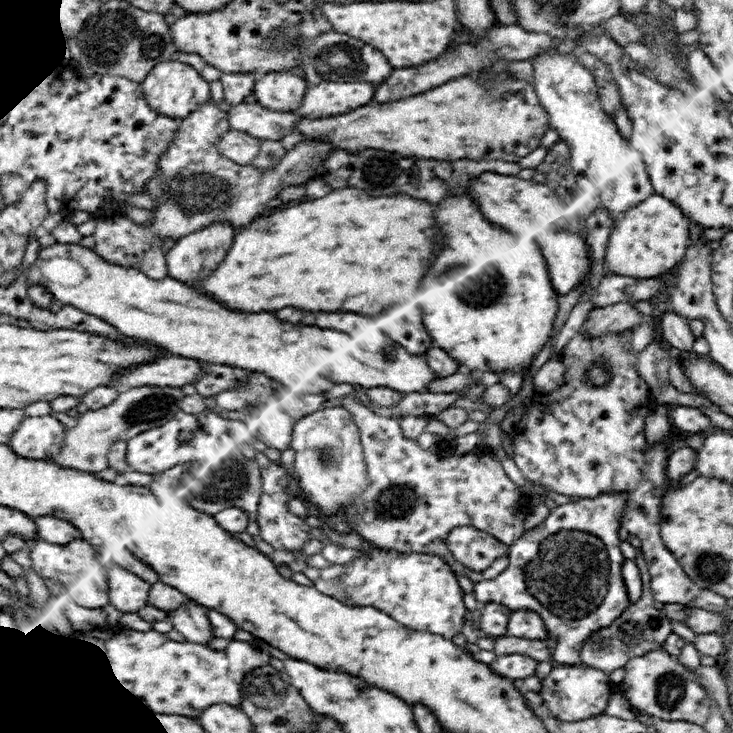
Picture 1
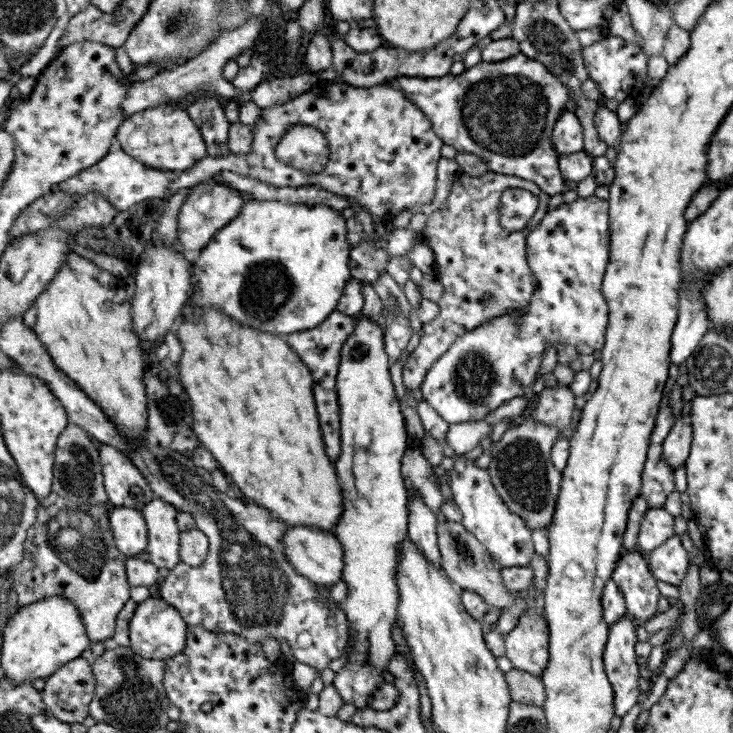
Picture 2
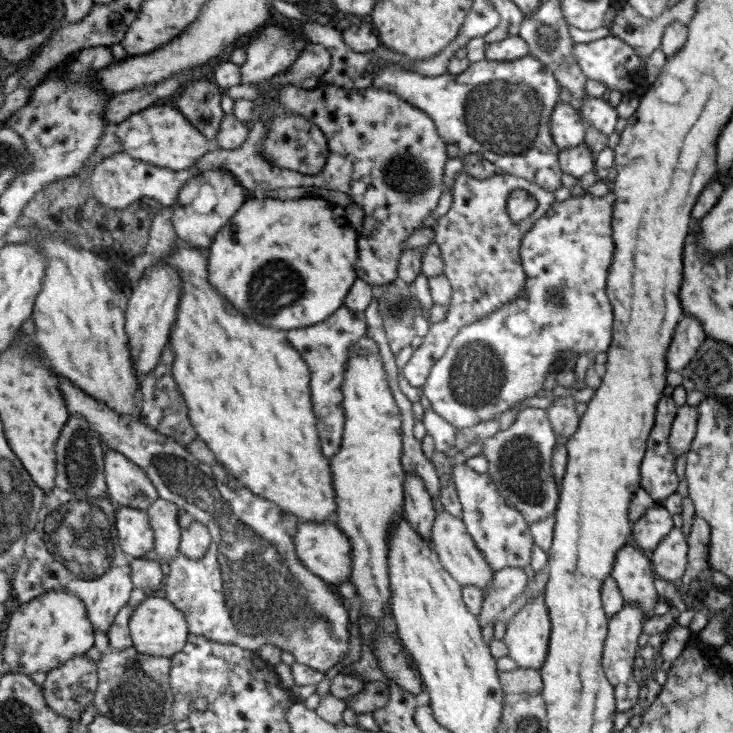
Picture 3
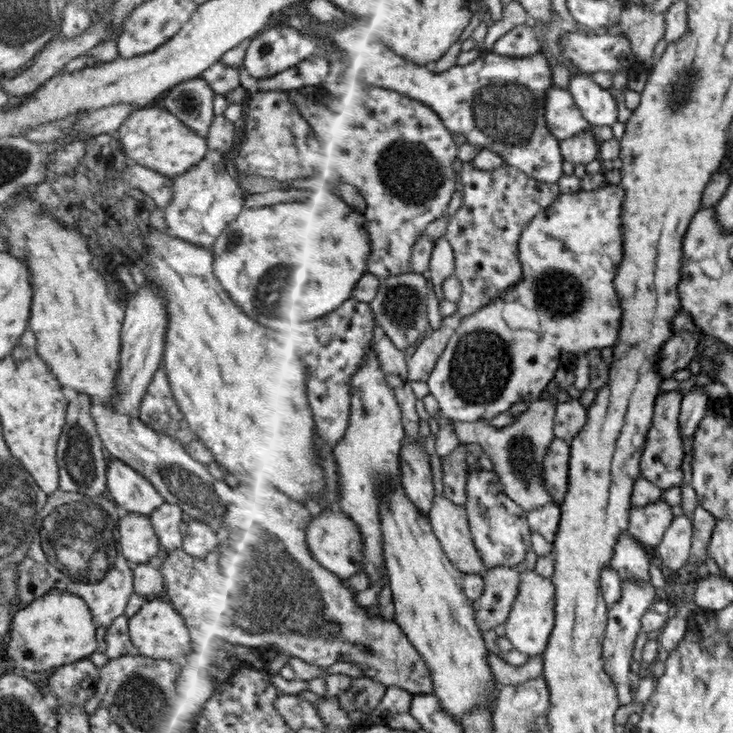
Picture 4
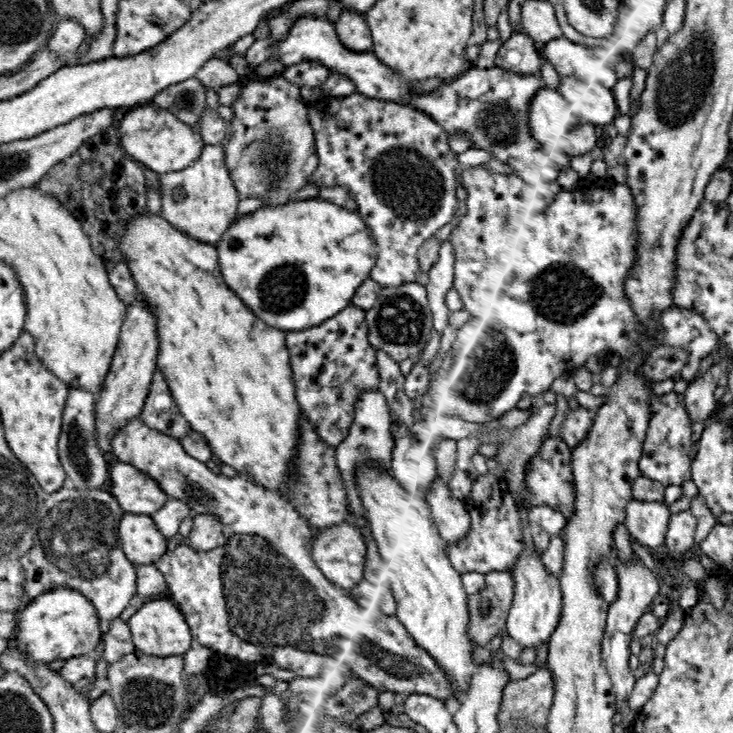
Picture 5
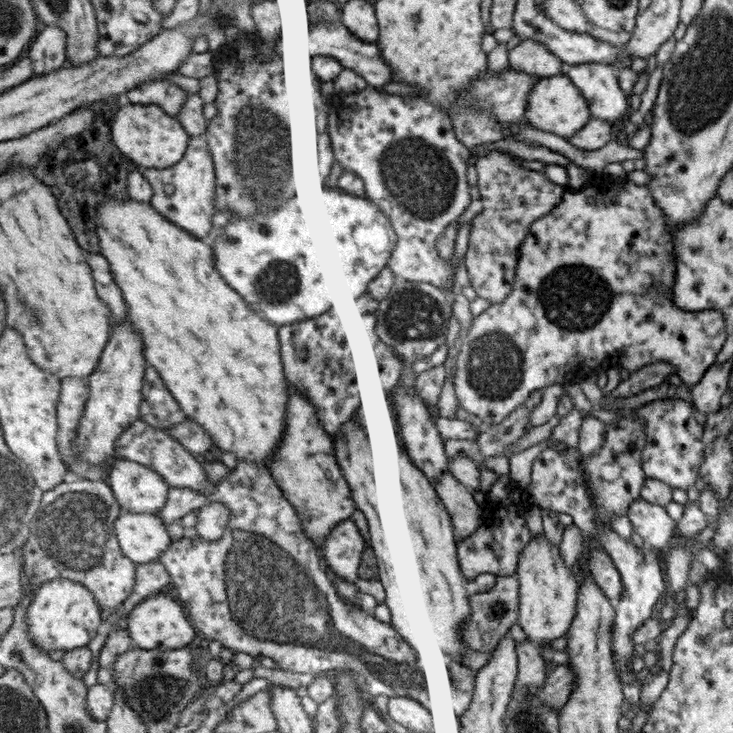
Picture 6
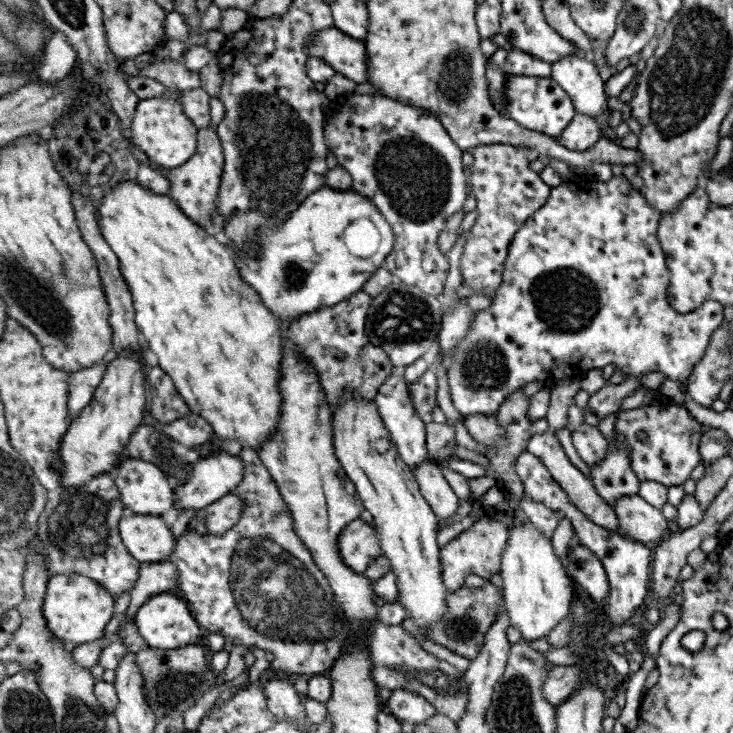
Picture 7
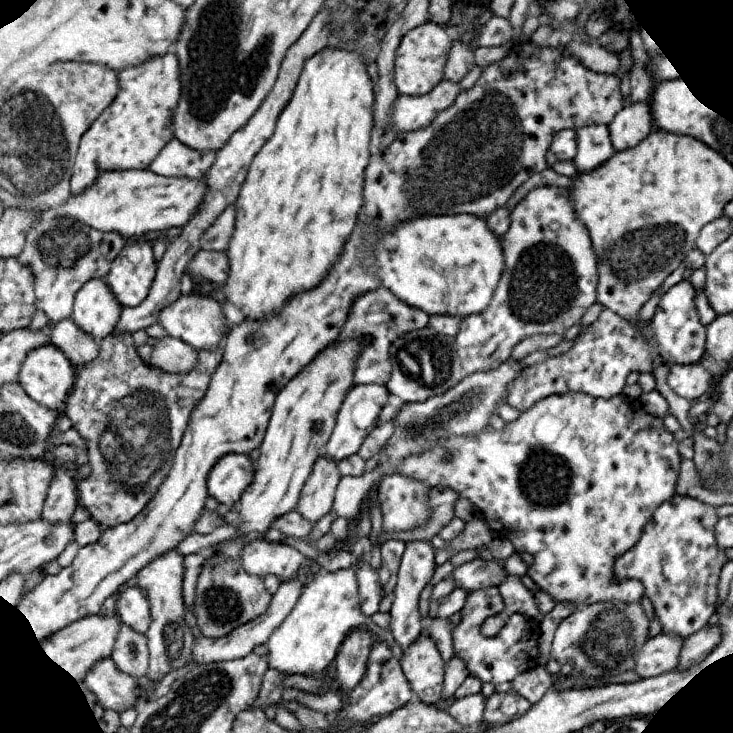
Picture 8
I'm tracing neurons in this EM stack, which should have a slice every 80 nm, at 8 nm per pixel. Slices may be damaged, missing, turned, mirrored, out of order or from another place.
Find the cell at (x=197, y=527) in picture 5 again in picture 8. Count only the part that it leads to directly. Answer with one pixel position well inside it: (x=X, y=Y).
(x=176, y=358)

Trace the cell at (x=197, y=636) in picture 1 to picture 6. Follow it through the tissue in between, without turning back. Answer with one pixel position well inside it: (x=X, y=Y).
(x=719, y=378)

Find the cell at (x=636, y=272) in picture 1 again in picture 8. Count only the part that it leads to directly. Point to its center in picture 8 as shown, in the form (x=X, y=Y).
(x=420, y=63)

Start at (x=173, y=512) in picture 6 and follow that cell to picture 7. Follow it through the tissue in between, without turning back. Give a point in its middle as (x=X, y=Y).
(x=214, y=477)

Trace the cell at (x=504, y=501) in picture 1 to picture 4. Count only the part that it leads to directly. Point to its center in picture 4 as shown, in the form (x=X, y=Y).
(x=487, y=231)

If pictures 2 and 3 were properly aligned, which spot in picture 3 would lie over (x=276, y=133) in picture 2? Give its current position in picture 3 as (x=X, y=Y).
(x=276, y=133)

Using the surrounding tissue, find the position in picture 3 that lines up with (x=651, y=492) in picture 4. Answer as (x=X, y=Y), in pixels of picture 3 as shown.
(x=649, y=497)

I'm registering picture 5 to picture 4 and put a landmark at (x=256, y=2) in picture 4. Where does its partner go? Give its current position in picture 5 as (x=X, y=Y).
(x=256, y=2)

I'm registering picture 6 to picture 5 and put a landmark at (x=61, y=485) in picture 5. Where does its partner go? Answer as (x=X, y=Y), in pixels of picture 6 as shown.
(x=58, y=481)

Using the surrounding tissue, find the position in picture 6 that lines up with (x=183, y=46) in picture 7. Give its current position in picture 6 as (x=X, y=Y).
(x=171, y=48)

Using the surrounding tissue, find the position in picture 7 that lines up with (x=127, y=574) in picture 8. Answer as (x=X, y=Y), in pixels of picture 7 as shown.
(x=374, y=683)

